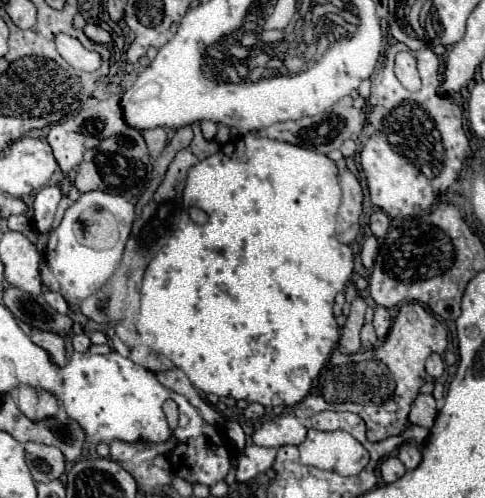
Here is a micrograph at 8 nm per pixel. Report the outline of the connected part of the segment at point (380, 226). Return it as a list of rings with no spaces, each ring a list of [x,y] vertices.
[[[375,210],[375,212],[371,214],[369,228],[371,228],[371,232],[373,232],[377,238],[385,236],[385,234],[387,234],[387,228],[389,228],[389,218],[387,218],[387,214],[381,212],[381,210]]]

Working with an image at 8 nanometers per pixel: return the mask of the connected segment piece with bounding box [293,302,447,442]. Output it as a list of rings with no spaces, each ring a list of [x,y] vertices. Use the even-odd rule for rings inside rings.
[[[403,304],[389,336],[373,350],[359,350],[355,354],[341,354],[333,350],[329,362],[317,378],[317,392],[305,396],[293,412],[305,420],[323,410],[349,410],[359,414],[367,426],[367,440],[379,442],[393,434],[401,434],[407,426],[407,414],[419,388],[425,382],[425,360],[433,352],[445,352],[447,330],[421,304]]]

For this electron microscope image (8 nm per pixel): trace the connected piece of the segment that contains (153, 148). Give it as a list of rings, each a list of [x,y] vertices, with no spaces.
[[[153,128],[153,130],[145,130],[143,132],[145,136],[145,142],[147,142],[147,148],[149,148],[149,154],[151,156],[159,156],[167,144],[167,134],[163,128]]]

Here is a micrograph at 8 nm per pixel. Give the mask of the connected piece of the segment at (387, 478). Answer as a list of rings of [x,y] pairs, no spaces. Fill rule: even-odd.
[[[389,456],[387,460],[383,460],[379,470],[381,470],[383,482],[395,482],[397,478],[401,478],[405,474],[405,466],[401,464],[401,460],[397,456]]]

